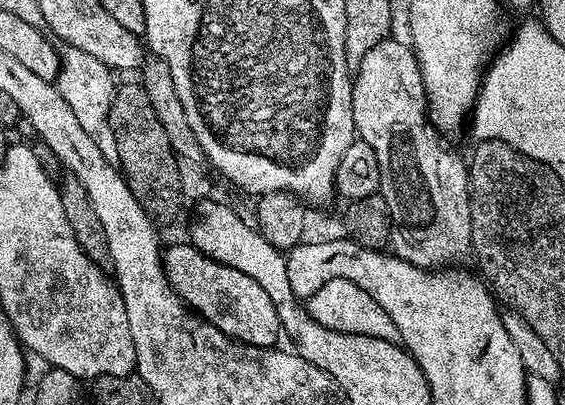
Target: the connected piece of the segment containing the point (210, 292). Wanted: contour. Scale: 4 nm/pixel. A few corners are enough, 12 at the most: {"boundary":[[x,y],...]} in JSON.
{"boundary":[[190,243],[164,252],[196,314],[251,347],[278,344],[265,289]]}

